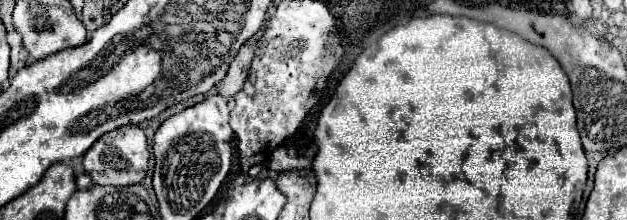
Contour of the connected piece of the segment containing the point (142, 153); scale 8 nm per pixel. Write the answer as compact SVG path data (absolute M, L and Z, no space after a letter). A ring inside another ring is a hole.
M122 126L106 136L100 136L92 148L84 154L84 170L90 174L94 184L112 184L112 186L128 186L144 180L148 170L148 140L140 126Z

